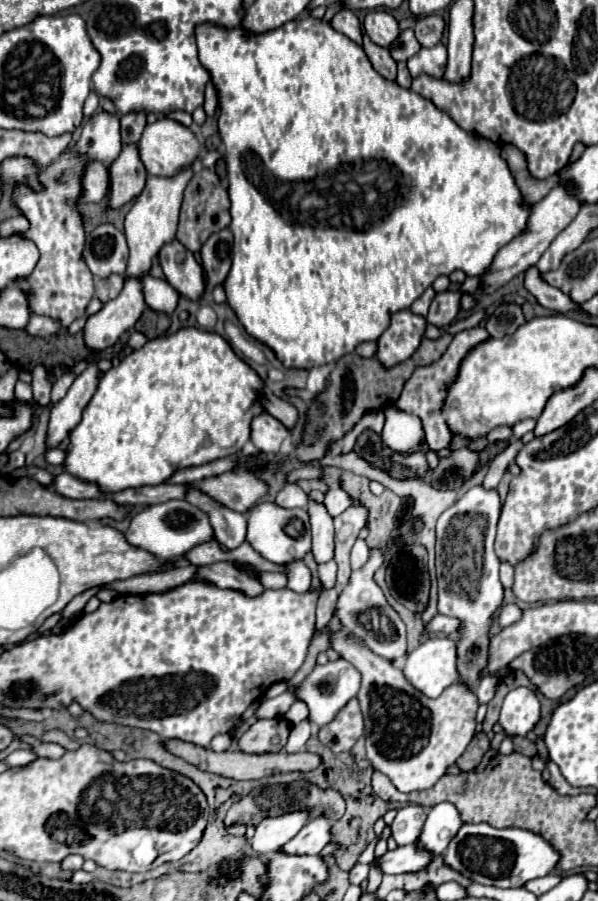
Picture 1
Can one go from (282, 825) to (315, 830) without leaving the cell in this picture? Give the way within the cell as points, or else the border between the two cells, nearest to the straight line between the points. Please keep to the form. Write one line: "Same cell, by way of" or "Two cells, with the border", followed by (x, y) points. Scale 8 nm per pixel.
Two cells, with the border (279, 851), (279, 848), (282, 848), (283, 844), (289, 842), (310, 820)

